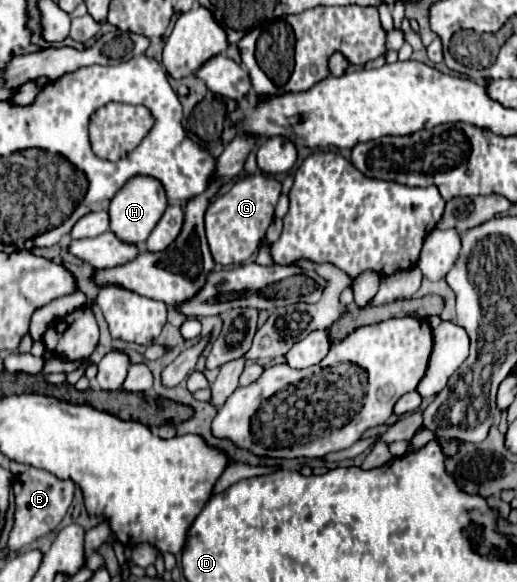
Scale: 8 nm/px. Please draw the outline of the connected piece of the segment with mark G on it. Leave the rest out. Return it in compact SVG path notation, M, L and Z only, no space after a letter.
M256 173L236 181L228 193L210 201L206 209L206 237L216 263L228 267L240 265L252 257L252 253L264 243L266 229L274 219L274 205L278 203L278 197L280 183L274 177Z

